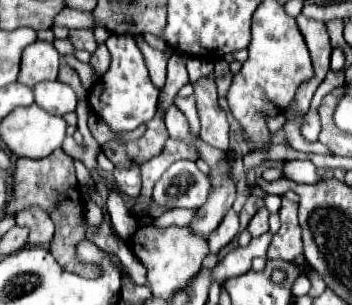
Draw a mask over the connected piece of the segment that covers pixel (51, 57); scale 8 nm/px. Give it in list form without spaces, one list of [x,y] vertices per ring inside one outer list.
[[[34,41],[22,53],[18,81],[30,87],[34,87],[40,81],[52,81],[58,75],[58,65],[60,53],[54,49],[54,45],[46,41]]]

